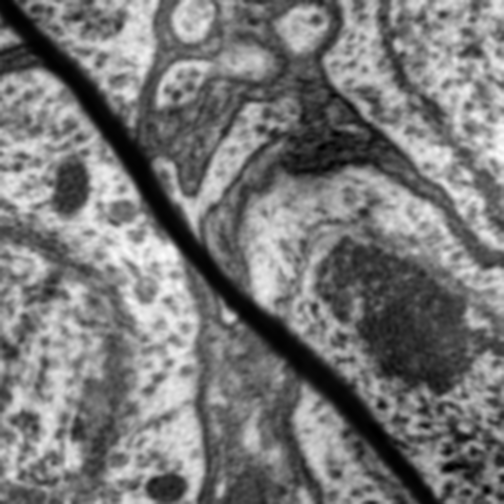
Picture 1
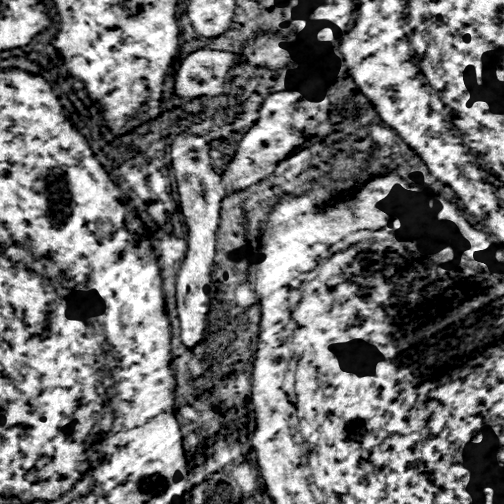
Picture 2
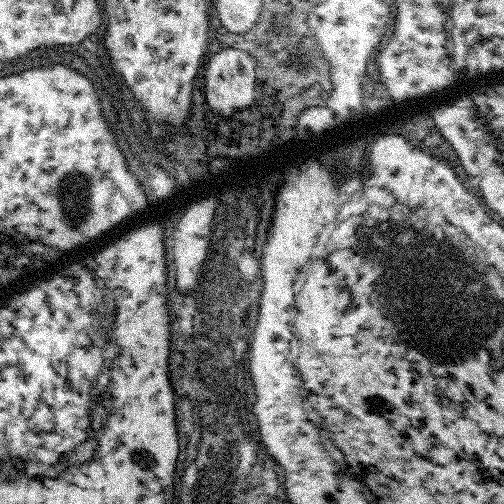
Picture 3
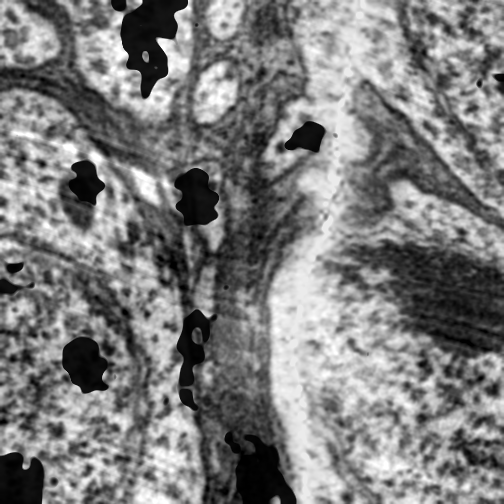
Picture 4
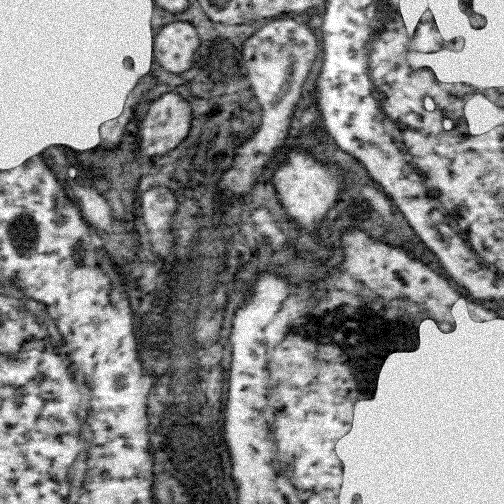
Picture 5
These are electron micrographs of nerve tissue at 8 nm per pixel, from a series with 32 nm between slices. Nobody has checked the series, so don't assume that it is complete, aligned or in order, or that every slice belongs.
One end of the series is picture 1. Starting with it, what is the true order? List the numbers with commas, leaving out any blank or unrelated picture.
1, 2, 3, 4, 5

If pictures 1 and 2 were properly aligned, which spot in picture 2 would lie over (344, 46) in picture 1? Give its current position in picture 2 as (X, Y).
(362, 34)

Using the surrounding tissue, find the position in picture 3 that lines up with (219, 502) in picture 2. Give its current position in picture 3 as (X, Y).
(211, 478)

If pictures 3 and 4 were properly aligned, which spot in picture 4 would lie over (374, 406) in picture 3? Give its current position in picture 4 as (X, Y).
(379, 411)

